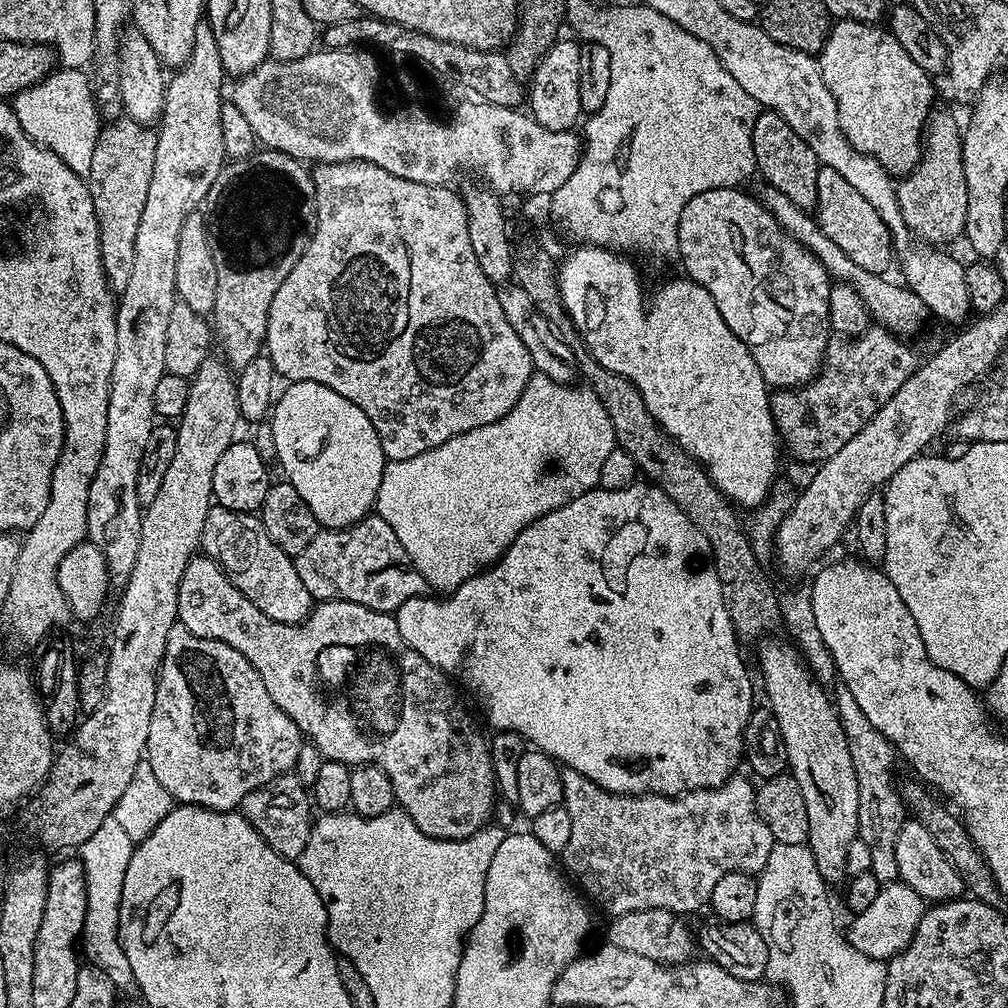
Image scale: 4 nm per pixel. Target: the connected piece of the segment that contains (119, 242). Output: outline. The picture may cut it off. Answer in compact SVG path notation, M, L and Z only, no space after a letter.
M121 118L109 128L108 125L101 127L86 183L98 218L102 266L108 285L116 294L126 290L126 282L130 282L130 273L134 271L134 238L138 238L138 222L142 222L146 194L150 194L155 157L156 132L151 127L127 118Z

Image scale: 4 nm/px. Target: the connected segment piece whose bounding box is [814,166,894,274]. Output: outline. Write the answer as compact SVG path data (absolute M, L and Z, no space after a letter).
M823 166L818 170L818 202L814 209L816 221L820 223L822 234L830 238L846 254L846 258L858 262L862 270L870 270L881 274L887 273L888 267L894 264L894 249L892 246L892 235L882 222L878 210L838 174L838 170L830 170Z

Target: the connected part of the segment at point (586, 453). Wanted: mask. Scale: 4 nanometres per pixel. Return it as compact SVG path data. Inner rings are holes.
M534 374L530 378L526 390L522 390L522 398L518 398L516 405L502 418L498 418L498 422L490 422L486 426L466 430L462 434L442 442L442 446L434 446L414 458L388 460L385 463L382 486L378 486L375 515L384 519L390 526L390 530L394 530L394 534L398 534L398 542L402 542L402 546L406 546L406 554L410 554L410 562L414 562L418 574L422 574L422 578L426 578L429 589L440 594L453 592L455 588L462 586L462 582L491 568L503 556L505 550L512 545L514 538L518 538L518 534L522 534L522 530L526 530L526 526L530 526L538 518L550 514L550 510L558 510L563 504L570 503L574 498L586 494L591 488L599 485L602 462L606 462L608 455L618 447L614 426L610 426L610 414L606 414L602 402L598 402L598 398L591 388L576 387L572 384L559 384L554 382L554 378Z

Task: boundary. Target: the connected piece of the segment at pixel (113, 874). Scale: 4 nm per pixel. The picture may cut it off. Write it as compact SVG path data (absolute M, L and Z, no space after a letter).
M110 815L78 849L78 859L86 878L86 922L82 952L86 960L88 955L87 963L106 973L118 990L124 990L124 987L132 984L130 962L126 959L126 950L122 950L118 934L118 918L122 902L122 882L126 882L126 866L130 866L133 847L134 843L121 823Z

